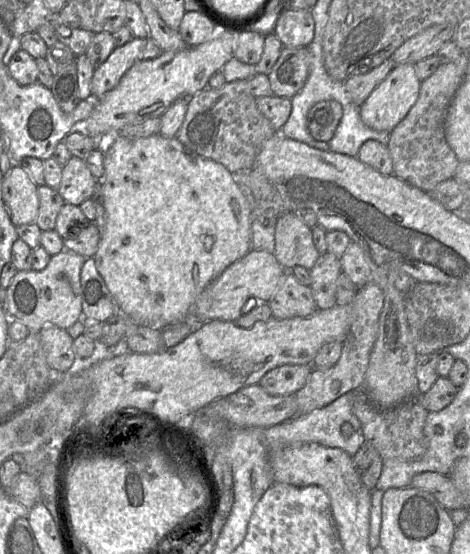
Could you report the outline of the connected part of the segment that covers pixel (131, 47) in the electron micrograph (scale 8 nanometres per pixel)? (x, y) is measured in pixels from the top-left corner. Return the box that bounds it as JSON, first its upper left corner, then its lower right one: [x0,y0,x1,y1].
[91,37,163,100]

